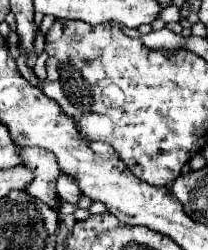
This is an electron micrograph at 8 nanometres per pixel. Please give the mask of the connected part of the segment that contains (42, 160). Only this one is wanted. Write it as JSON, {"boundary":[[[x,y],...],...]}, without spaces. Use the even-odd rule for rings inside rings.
{"boundary":[[[21,147],[19,159],[35,175],[35,179],[29,185],[25,185],[25,191],[31,193],[33,197],[41,199],[49,207],[57,207],[59,197],[55,191],[55,181],[61,171],[59,171],[53,155],[39,147]]]}

